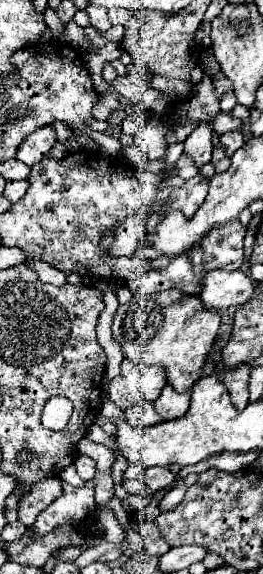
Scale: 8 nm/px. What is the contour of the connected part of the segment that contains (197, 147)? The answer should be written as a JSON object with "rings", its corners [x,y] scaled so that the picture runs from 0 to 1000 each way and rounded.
{"rings":[[[760,211],[753,221],[700,246],[700,270],[738,280],[745,291],[768,291],[798,280],[806,267],[806,221],[783,211]]]}

